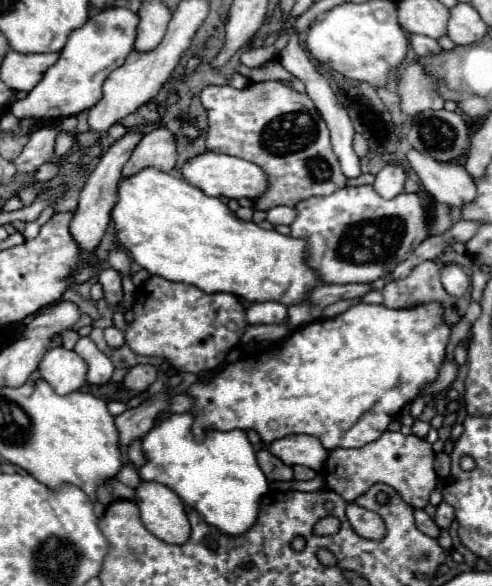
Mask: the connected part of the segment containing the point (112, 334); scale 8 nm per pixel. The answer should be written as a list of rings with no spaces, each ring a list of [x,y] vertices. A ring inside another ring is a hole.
[[[109,327],[105,329],[105,341],[109,343],[109,347],[121,347],[125,343],[125,335],[117,327]]]

